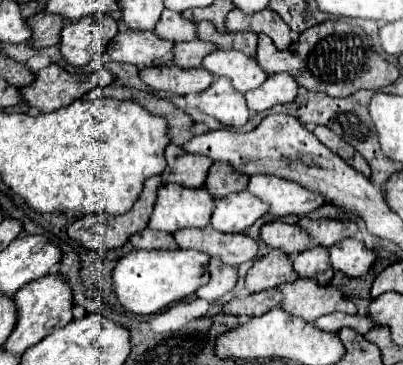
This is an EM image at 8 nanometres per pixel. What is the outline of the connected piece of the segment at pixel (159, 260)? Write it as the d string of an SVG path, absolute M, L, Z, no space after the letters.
M132 250L114 268L114 294L126 312L162 312L208 282L208 260L210 256L200 250Z

